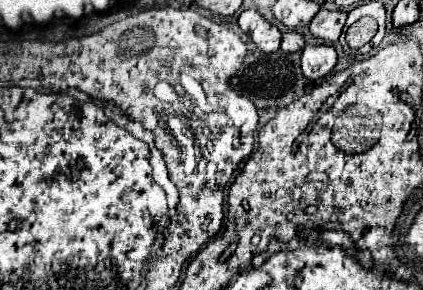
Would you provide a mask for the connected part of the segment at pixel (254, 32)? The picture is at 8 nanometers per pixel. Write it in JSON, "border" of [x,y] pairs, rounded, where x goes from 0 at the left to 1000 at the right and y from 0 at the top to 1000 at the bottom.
{"border":[[[600,31],[572,38],[563,59],[563,86],[577,114],[591,121],[591,134],[605,148],[605,162],[615,176],[638,183],[662,162],[667,114],[643,79],[634,79],[610,38],[600,38]]]}

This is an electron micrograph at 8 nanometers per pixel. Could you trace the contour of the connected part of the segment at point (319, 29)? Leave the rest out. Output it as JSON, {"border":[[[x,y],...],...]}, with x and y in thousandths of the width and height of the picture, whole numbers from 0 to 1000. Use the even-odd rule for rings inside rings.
{"border":[[[757,31],[733,72],[733,114],[766,141],[794,141],[818,79],[818,38]]]}

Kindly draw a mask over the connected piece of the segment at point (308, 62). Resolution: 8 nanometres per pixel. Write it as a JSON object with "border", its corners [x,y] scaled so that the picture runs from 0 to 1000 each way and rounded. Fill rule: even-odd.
{"border":[[[723,155],[714,176],[714,252],[723,272],[761,272],[794,224],[794,176],[780,155]]]}

